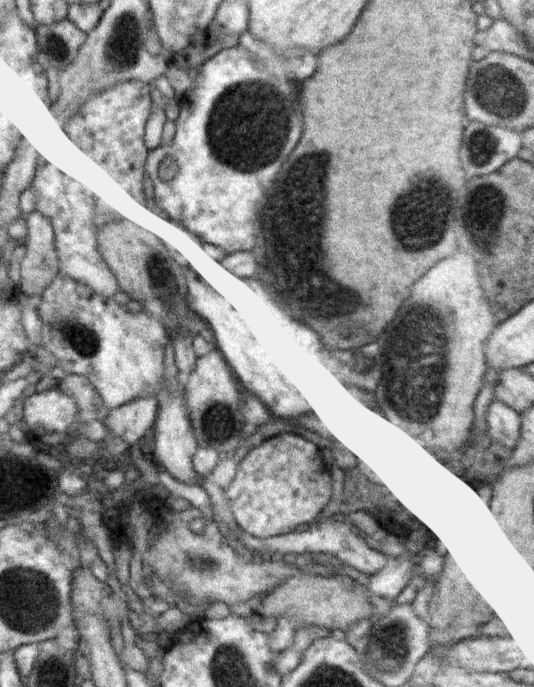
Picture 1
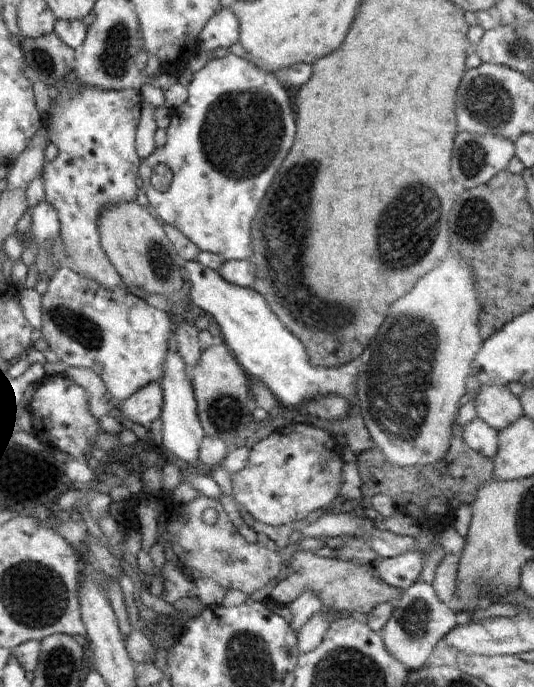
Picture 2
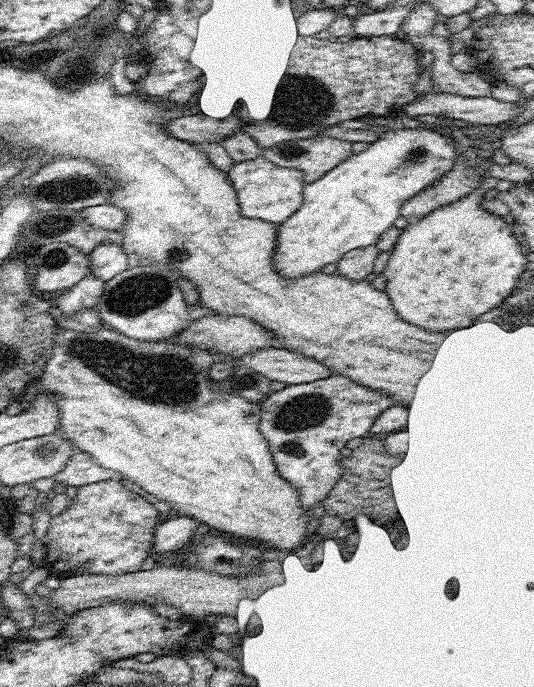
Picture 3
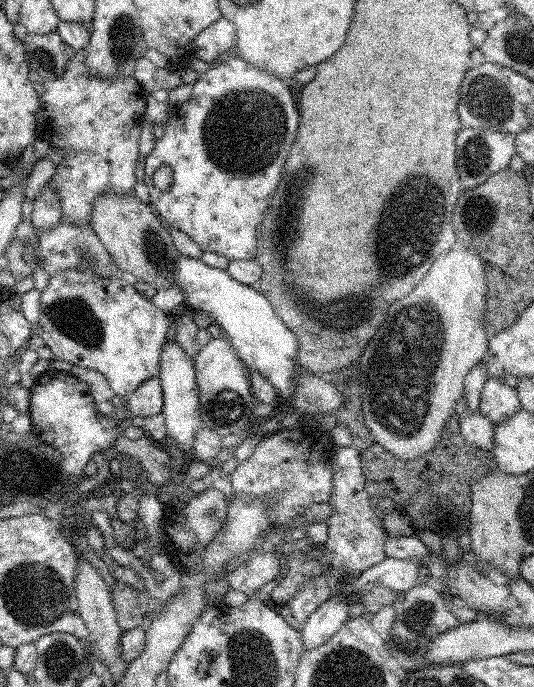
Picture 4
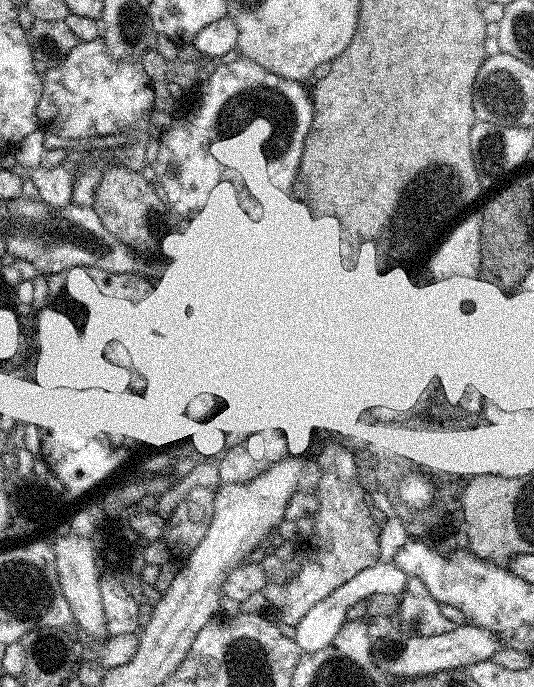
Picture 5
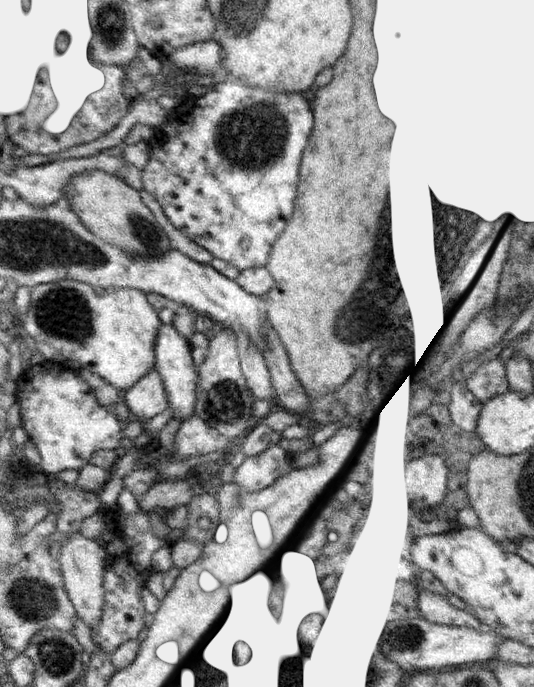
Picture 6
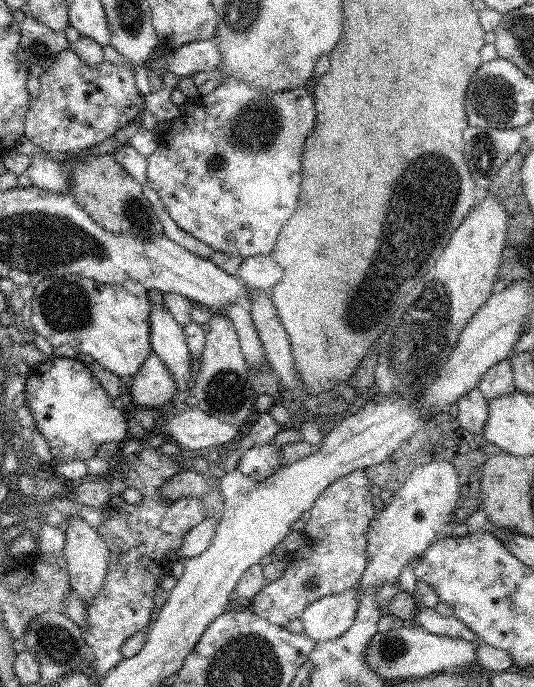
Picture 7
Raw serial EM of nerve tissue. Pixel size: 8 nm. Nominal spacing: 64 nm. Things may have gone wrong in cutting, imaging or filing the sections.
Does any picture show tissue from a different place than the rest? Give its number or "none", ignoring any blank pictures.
3

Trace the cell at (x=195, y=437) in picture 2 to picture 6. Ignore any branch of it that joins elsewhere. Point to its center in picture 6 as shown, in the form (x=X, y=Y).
(x=173, y=359)

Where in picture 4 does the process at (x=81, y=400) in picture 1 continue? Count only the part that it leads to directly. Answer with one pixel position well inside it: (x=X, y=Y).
(x=99, y=386)

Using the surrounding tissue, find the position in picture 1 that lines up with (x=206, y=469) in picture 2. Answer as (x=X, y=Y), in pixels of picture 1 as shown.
(x=198, y=477)

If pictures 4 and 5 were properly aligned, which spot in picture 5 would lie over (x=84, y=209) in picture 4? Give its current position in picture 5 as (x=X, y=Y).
(x=91, y=201)

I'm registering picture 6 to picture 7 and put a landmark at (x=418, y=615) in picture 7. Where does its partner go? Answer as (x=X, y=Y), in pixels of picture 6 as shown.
(x=426, y=607)

